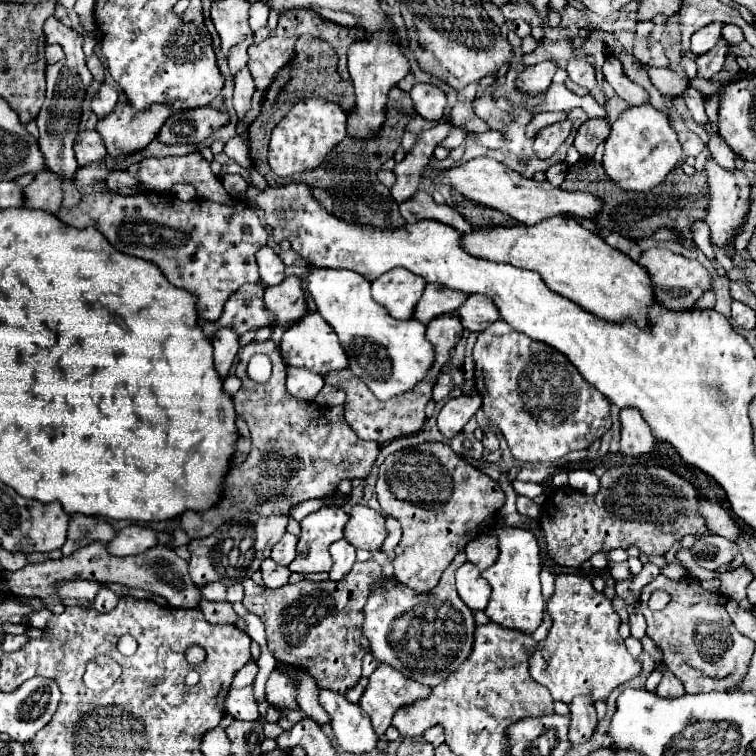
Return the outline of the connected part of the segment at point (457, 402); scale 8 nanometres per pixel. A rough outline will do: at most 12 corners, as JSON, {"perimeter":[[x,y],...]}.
{"perimeter":[[474,391],[444,403],[438,429],[454,437],[482,407]]}

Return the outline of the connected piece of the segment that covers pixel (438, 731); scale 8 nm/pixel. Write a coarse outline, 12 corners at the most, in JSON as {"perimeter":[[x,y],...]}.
{"perimeter":[[442,725],[430,727],[424,739],[438,747],[444,743]]}

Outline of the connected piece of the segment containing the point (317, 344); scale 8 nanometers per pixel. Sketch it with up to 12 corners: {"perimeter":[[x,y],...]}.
{"perimeter":[[318,313],[284,329],[288,365],[318,375],[348,367],[336,333]]}

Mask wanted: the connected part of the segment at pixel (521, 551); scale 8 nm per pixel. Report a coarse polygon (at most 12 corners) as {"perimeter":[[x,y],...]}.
{"perimeter":[[496,525],[486,615],[532,633],[544,617],[540,545]]}

